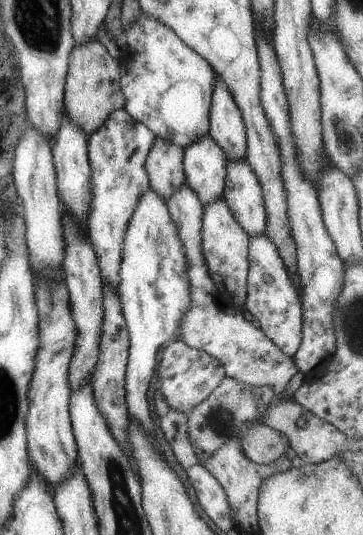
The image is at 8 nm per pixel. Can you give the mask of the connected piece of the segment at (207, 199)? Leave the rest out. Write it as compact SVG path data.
M210 134L198 137L183 149L182 165L185 184L198 197L200 205L223 199L226 156Z

